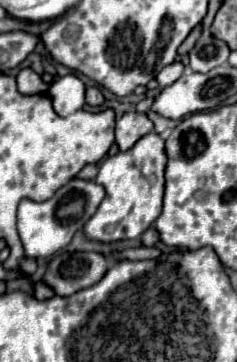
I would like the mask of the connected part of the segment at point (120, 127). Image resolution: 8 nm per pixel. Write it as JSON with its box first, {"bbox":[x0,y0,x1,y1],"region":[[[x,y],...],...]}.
{"bbox":[115,112,153,150],"region":[[[127,112],[115,124],[115,142],[119,150],[129,150],[139,138],[149,134],[151,130],[153,130],[153,122],[147,118],[147,114]]]}

